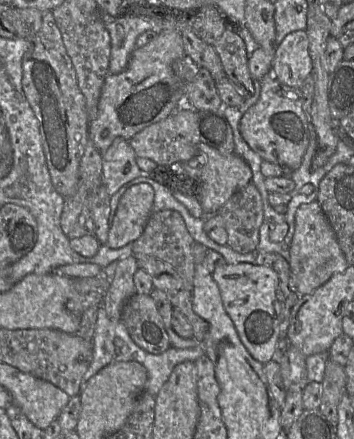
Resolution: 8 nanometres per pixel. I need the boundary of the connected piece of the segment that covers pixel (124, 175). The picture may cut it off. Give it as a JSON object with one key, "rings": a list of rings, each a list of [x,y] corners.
{"rings":[[[122,137],[115,138],[102,154],[102,184],[109,195],[114,195],[123,185],[143,174],[136,158],[129,141]]]}

